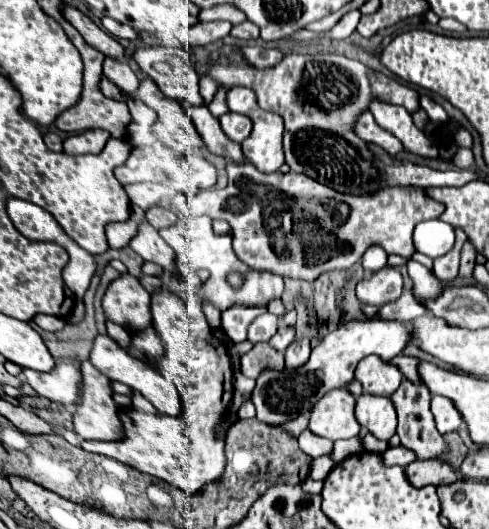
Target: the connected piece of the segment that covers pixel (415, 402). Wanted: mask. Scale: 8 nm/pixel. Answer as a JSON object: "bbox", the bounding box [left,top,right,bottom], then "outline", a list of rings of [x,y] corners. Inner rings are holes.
{"bbox":[390,380,448,460],"outline":[[[402,380],[400,388],[390,396],[396,408],[398,425],[396,433],[400,436],[400,444],[416,454],[416,460],[440,460],[448,450],[448,442],[444,436],[436,430],[434,418],[430,412],[430,392],[422,384],[412,384],[408,380]]]}

